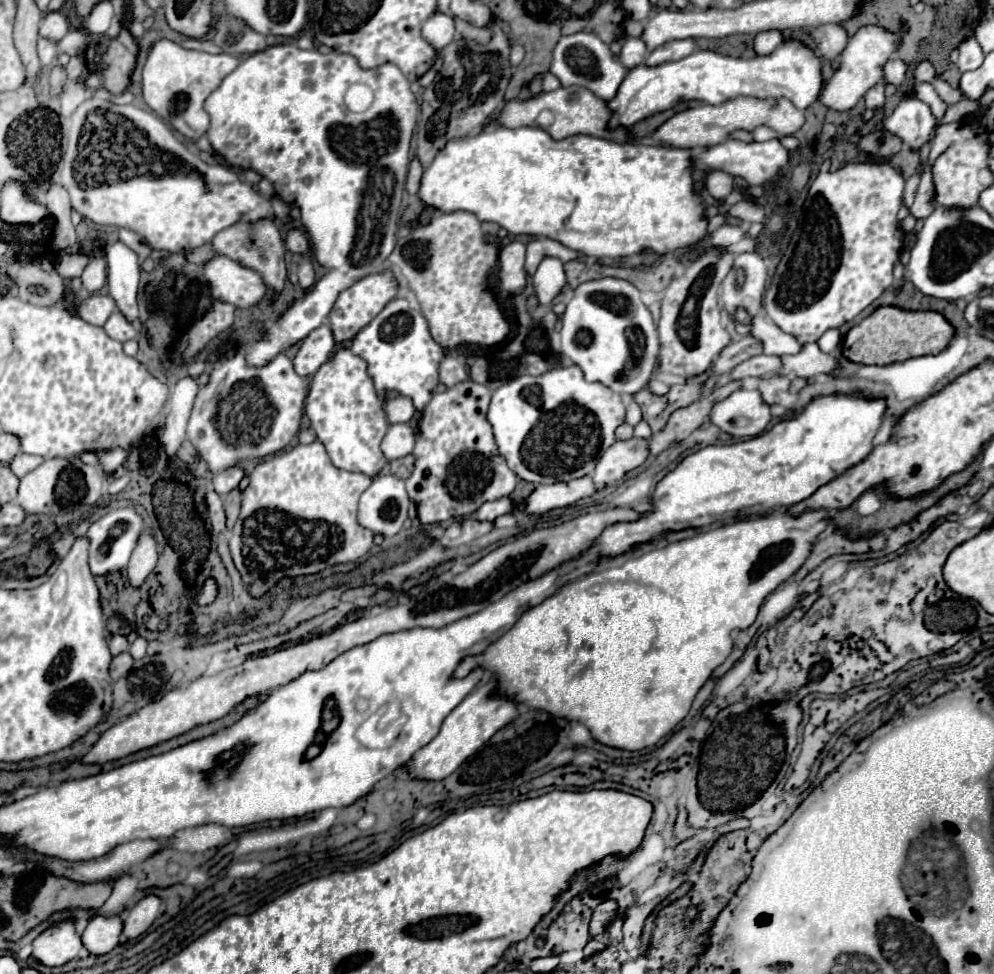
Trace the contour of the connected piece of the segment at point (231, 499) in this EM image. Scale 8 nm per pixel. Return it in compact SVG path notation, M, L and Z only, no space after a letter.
M233 489L231 493L227 493L227 497L223 497L223 507L227 513L227 529L231 529L239 517L239 507L241 507L241 489Z

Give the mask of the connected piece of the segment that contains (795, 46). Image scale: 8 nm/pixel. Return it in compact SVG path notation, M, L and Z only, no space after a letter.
M785 41L771 55L757 55L753 59L735 59L715 51L695 51L679 61L669 61L655 67L641 63L633 67L619 85L617 95L607 101L607 107L611 109L607 127L629 129L637 121L643 121L665 109L673 109L683 101L703 101L709 105L719 105L737 97L785 97L797 109L807 109L819 97L821 85L823 79L819 57L797 41Z

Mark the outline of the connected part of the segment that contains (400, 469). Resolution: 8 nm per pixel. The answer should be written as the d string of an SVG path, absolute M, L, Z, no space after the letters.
M411 455L391 461L391 473L397 475L399 479L407 479L411 475L411 471L413 471L413 457Z

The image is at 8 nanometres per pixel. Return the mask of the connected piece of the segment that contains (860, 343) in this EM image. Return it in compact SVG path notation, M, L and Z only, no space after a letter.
M893 305L875 309L867 319L847 331L843 339L843 355L853 363L887 365L921 355L941 353L953 339L955 329L935 311L905 311Z

